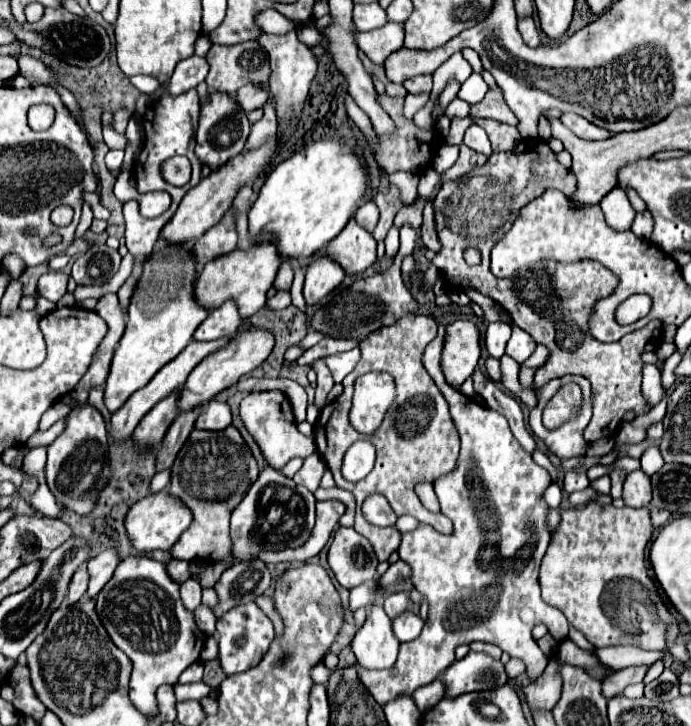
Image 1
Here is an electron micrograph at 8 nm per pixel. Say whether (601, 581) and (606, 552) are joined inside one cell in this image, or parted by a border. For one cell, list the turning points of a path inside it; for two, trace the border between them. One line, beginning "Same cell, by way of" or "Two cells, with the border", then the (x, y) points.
Same cell, by way of (599, 581)

